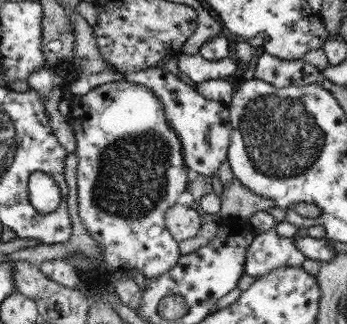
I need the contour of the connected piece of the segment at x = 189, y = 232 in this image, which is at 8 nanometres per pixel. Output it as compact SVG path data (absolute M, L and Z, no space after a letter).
M175 204L165 214L165 228L178 243L192 239L201 230L201 214L198 209Z

